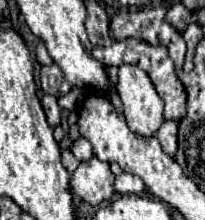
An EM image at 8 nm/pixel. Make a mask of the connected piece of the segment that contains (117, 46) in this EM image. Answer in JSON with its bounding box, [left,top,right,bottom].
[92,39,186,123]

